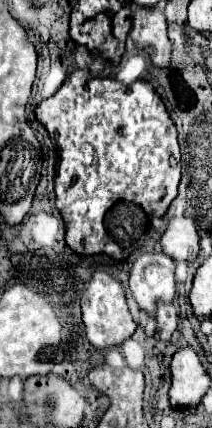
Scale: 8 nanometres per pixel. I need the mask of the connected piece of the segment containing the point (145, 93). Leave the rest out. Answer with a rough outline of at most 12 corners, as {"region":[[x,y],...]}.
{"region":[[75,69],[35,115],[79,255],[125,261],[181,179],[145,81]]}

